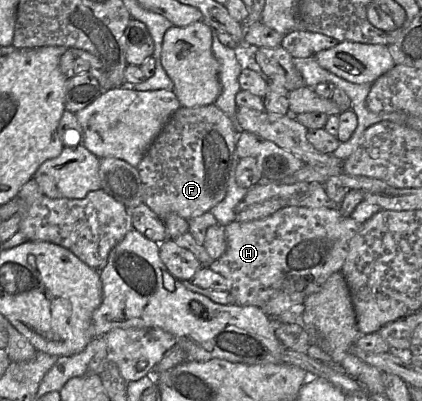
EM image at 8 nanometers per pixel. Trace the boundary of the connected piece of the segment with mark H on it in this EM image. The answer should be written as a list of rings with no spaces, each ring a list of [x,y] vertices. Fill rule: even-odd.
[[[283,207],[263,219],[234,221],[225,225],[227,249],[208,268],[230,282],[230,293],[237,305],[262,307],[271,298],[284,292],[301,292],[309,296],[318,292],[333,273],[342,271],[350,242],[361,226],[351,216],[342,216],[338,207]]]

